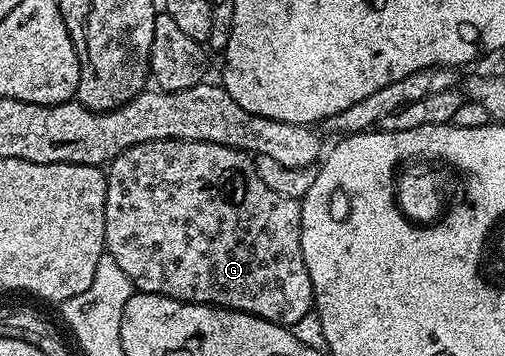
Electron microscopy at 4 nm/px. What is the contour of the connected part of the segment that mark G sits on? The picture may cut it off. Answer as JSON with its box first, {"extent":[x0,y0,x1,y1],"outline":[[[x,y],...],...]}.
{"extent":[105,140,314,326],"outline":[[[156,140],[155,142],[143,142],[131,146],[127,150],[123,150],[114,160],[110,160],[107,165],[107,198],[105,199],[105,246],[107,254],[111,258],[115,258],[115,262],[119,262],[123,274],[127,274],[127,278],[133,283],[134,289],[138,292],[150,292],[151,294],[159,294],[166,296],[172,300],[182,300],[185,304],[212,304],[215,308],[228,308],[230,312],[246,312],[252,316],[263,318],[267,322],[275,322],[292,326],[295,322],[299,322],[299,318],[303,318],[303,314],[314,311],[313,307],[313,287],[311,286],[311,278],[307,274],[307,262],[303,262],[303,246],[301,245],[301,205],[296,200],[287,198],[283,194],[275,194],[275,190],[271,190],[271,186],[266,186],[263,178],[257,176],[256,163],[246,153],[240,152],[237,148],[228,148],[227,146],[219,146],[211,142],[199,142],[198,140]]]}

